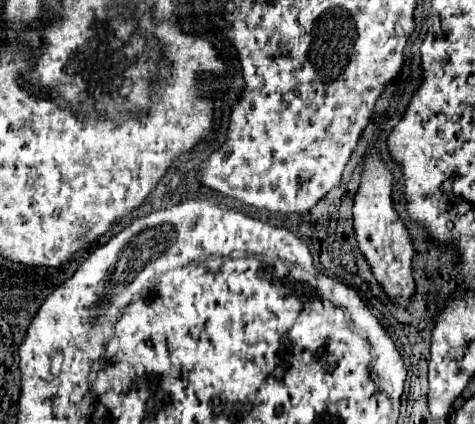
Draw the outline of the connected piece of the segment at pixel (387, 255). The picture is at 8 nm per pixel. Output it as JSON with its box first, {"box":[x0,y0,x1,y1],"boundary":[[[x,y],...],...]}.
{"box":[354,152,416,308],"boundary":[[[372,152],[366,162],[362,184],[354,200],[354,232],[356,232],[358,246],[366,256],[378,284],[384,288],[388,298],[396,298],[400,306],[408,308],[410,300],[416,294],[416,284],[414,284],[412,266],[410,266],[414,252],[412,252],[408,230],[392,208],[390,192],[392,192],[392,174],[378,160],[378,154]]]}

